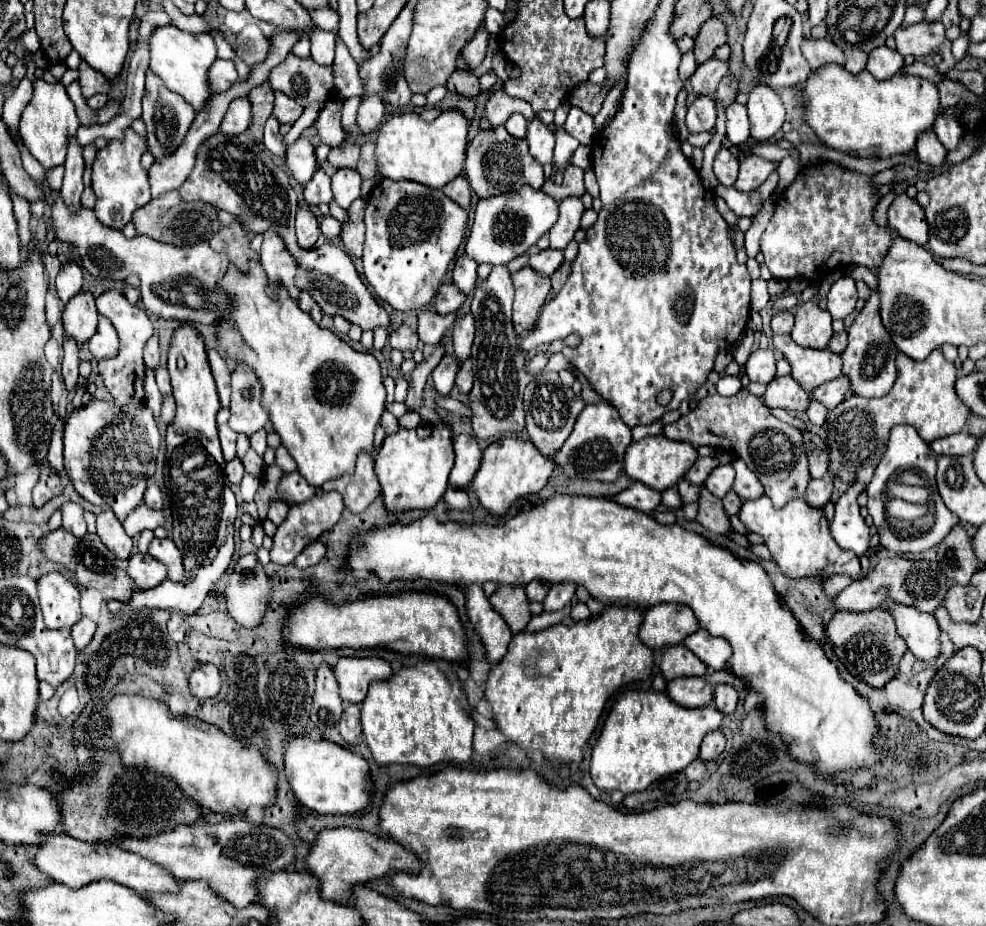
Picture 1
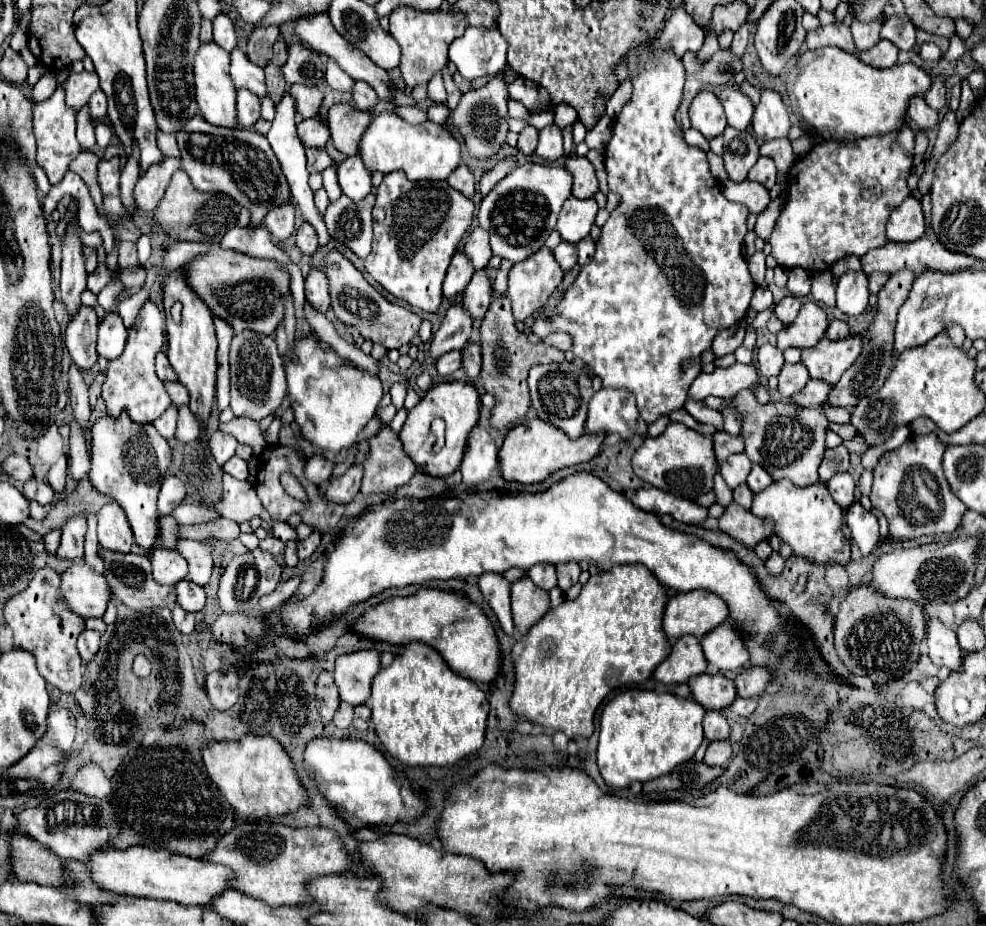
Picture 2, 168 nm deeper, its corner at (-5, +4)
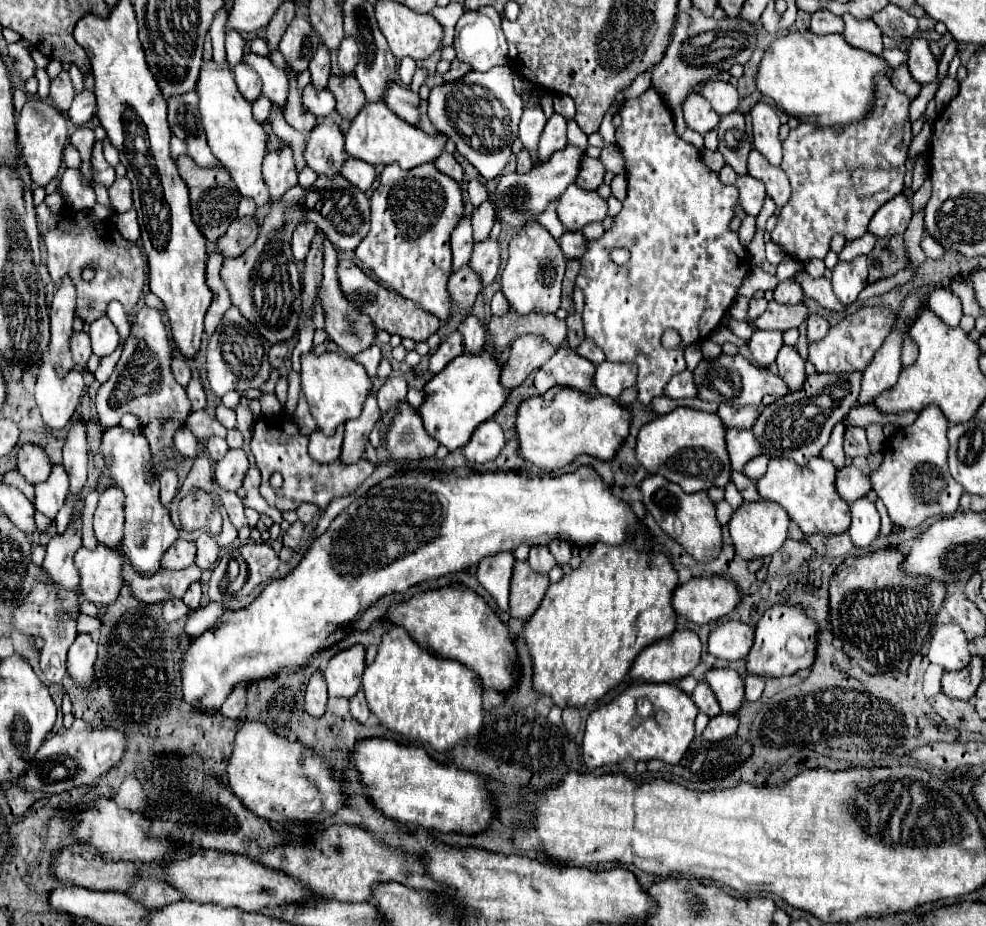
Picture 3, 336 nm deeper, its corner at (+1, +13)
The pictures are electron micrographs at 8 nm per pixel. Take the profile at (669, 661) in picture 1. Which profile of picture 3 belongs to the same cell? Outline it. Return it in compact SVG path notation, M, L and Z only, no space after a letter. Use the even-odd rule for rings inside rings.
M674 631L672 635L654 641L632 663L630 677L632 679L642 679L642 681L652 681L652 683L676 683L682 677L690 675L690 671L698 665L700 661L700 639L694 631Z

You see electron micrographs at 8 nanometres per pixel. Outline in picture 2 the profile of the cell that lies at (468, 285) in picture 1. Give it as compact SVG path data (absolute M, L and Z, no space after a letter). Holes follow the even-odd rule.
M474 228L464 244L464 254L472 262L474 270L484 270L492 256L490 244L488 244L488 232L482 228Z

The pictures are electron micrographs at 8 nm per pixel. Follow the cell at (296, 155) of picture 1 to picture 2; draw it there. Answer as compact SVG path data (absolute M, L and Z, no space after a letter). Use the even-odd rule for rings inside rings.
M316 116L314 118L308 118L304 120L302 124L298 124L298 138L302 140L302 144L306 148L314 148L314 150L324 150L328 138L330 138L330 132L326 126L322 126Z

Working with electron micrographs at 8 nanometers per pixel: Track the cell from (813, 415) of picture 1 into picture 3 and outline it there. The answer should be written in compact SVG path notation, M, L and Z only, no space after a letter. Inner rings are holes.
M848 427L846 433L844 433L844 451L848 457L858 457L858 455L868 455L870 453L870 447L868 447L868 439L866 439L866 433L864 429L858 429L858 427Z

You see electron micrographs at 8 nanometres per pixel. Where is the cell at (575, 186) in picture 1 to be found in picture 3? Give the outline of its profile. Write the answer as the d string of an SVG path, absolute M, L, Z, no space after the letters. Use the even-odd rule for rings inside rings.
M584 157L576 185L582 189L588 189L588 191L596 191L598 185L604 181L604 173L606 173L606 167L602 165L600 159Z

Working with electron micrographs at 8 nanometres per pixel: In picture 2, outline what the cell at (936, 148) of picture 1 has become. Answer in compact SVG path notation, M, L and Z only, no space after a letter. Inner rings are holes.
M912 98L910 100L908 116L910 116L914 128L918 128L918 130L928 132L928 130L932 130L932 128L938 126L938 114L932 108L928 108L926 102L920 100L920 98Z

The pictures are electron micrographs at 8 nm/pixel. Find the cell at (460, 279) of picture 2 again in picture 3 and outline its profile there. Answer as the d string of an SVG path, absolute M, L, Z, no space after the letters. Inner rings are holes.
M462 217L452 231L452 259L454 259L452 269L454 271L464 267L470 261L472 245L474 245L474 237L472 237L470 217Z

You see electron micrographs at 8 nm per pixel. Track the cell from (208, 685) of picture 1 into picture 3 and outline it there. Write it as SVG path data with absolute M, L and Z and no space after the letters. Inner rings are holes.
M238 685L234 687L232 695L226 699L226 703L220 707L220 713L224 717L230 717L230 719L238 719L242 709L246 707L246 685Z

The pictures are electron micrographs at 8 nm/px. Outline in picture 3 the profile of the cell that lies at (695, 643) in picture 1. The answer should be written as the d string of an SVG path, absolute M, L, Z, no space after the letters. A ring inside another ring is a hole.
M726 621L710 631L708 653L718 659L738 661L748 657L752 643L754 643L754 629L750 625L742 621Z

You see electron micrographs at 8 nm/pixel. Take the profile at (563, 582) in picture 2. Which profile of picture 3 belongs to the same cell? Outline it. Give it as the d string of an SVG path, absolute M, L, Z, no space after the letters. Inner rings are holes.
M550 541L548 549L550 549L550 553L554 555L554 559L556 559L560 565L570 561L572 547L570 547L570 543L568 543L568 541Z

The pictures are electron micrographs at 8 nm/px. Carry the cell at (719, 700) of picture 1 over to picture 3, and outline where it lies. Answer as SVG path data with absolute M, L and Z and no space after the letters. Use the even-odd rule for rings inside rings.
M778 603L770 607L756 625L754 647L750 649L750 655L746 661L748 673L758 673L762 677L768 677L768 675L780 677L780 675L794 675L800 669L808 669L816 657L818 631L820 631L818 623L806 615L800 603L796 605Z

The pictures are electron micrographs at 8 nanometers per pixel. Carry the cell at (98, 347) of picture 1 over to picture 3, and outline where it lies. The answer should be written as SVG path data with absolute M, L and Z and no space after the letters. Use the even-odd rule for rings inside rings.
M100 317L90 325L90 337L92 337L92 349L98 357L106 357L114 353L120 343L118 331L108 317Z

